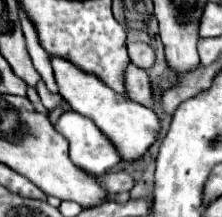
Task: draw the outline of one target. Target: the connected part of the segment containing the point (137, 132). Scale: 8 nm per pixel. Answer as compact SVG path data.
M52 57L52 67L54 67L54 75L56 75L60 95L70 103L72 111L94 121L94 125L120 151L118 155L122 157L122 161L132 163L132 161L140 159L150 149L150 145L156 141L156 137L160 133L160 119L152 109L120 97L112 89L108 89L96 75L82 73L76 65L72 65L60 57Z

